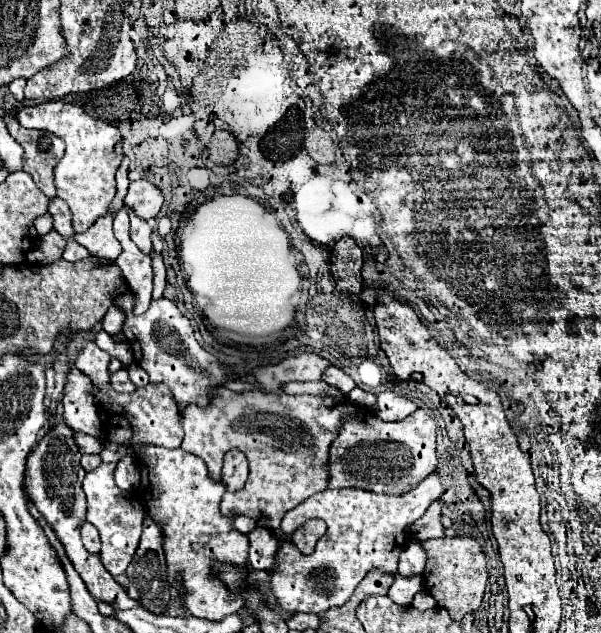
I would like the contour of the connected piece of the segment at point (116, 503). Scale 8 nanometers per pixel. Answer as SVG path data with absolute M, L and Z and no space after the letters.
M102 462L96 470L88 472L84 476L82 488L88 500L88 520L98 528L100 538L102 538L102 550L100 550L100 560L104 568L112 574L124 574L128 564L132 562L132 556L138 548L142 526L144 526L144 506L140 504L138 496L132 492L122 492L116 482L114 482L114 462Z

